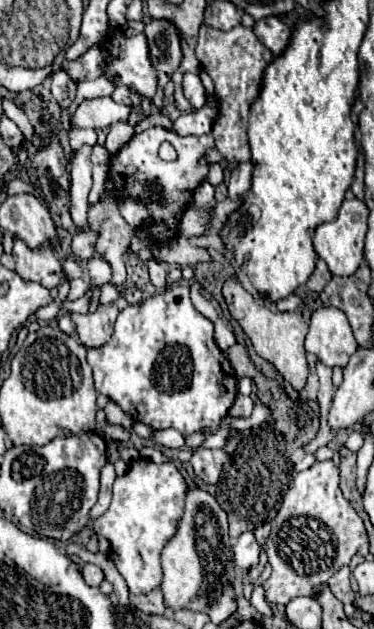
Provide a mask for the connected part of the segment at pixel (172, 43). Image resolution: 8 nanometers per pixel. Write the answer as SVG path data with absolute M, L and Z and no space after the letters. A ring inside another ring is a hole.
M151 20L151 24L145 26L145 36L149 42L149 52L151 52L151 62L159 72L159 84L157 84L157 94L153 98L153 104L163 110L163 98L161 90L163 86L171 80L171 74L179 68L181 62L181 52L179 52L179 34L177 28L167 22L167 20Z

